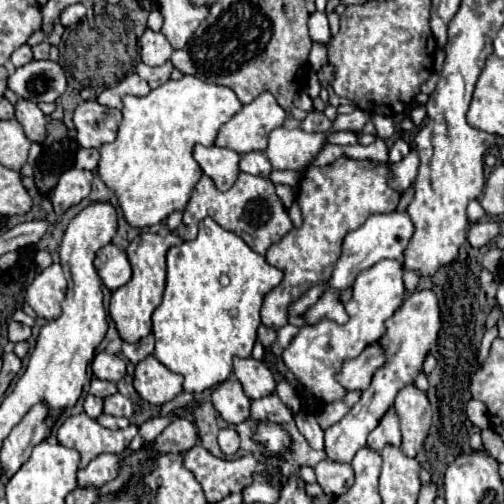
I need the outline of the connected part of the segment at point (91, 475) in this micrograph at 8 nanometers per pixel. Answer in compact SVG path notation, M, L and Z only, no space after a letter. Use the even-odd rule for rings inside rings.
M129 449L123 455L99 455L97 459L93 459L87 467L79 469L77 473L77 483L79 487L101 487L103 483L111 481L113 477L117 477L117 465L121 461L121 457L129 455Z

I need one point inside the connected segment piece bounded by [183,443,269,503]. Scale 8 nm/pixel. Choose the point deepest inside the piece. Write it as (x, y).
(218, 477)

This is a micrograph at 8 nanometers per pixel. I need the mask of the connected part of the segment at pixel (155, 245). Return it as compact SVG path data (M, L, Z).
M141 233L137 235L131 245L127 247L127 257L133 267L133 277L127 285L113 291L109 315L115 321L115 327L125 343L137 343L137 339L143 339L151 333L151 315L155 307L159 307L165 291L165 253L169 247L181 243L181 237L169 233L169 235L157 235L157 233Z

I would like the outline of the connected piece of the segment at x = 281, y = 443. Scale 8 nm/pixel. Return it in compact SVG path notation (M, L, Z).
M261 421L261 423L257 425L255 441L265 443L269 455L277 455L277 453L281 453L281 451L289 445L289 435L287 435L277 423Z

